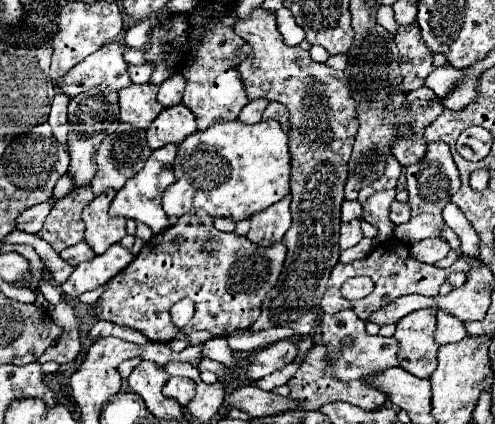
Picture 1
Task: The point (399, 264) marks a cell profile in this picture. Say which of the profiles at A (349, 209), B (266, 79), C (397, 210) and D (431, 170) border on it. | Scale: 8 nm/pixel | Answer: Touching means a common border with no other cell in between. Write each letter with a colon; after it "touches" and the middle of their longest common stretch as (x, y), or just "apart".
A: apart
B: touches (326, 288)
C: apart
D: touches (401, 241)

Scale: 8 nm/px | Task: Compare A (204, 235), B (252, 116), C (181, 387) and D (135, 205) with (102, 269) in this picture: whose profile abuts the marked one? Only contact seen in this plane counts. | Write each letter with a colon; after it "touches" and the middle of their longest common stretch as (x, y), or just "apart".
A: touches (119, 271)
B: apart
C: apart
D: apart

